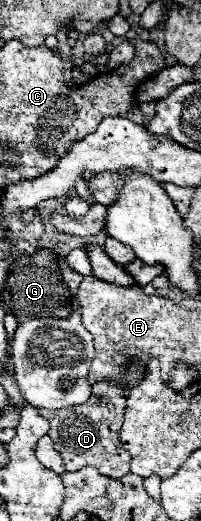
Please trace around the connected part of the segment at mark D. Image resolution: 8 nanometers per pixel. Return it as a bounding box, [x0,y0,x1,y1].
[40,381,130,479]

